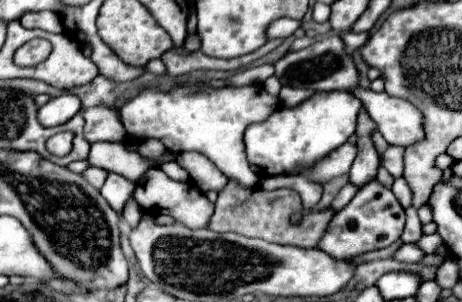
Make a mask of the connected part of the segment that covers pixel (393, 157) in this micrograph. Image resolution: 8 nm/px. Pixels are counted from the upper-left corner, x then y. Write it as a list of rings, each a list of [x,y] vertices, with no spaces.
[[[388,146],[388,148],[384,150],[384,154],[380,156],[380,164],[382,164],[394,178],[398,178],[398,176],[402,176],[402,170],[404,170],[404,160],[402,160],[402,156],[404,156],[404,148],[400,148],[400,146]]]

